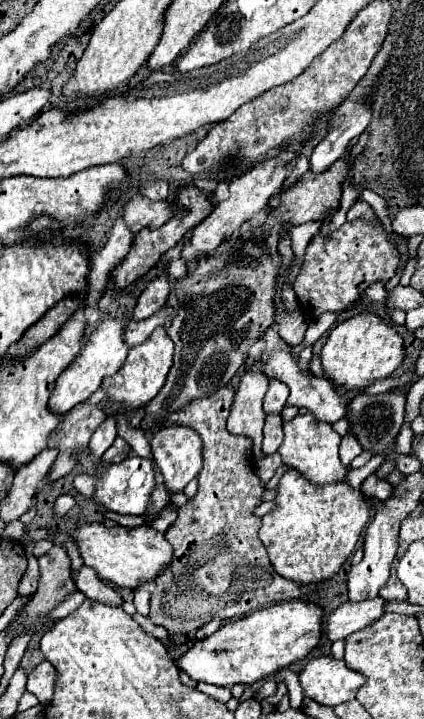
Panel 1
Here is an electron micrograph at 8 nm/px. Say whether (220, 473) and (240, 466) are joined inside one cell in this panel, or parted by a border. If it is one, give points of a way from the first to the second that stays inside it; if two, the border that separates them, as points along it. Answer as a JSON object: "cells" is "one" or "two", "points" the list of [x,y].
{"cells":"one","points":[[233,477]]}

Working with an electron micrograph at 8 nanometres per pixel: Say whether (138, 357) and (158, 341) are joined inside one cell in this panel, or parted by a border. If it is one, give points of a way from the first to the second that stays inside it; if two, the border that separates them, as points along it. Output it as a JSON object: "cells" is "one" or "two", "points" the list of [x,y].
{"cells":"one","points":[[137,351],[157,350]]}

